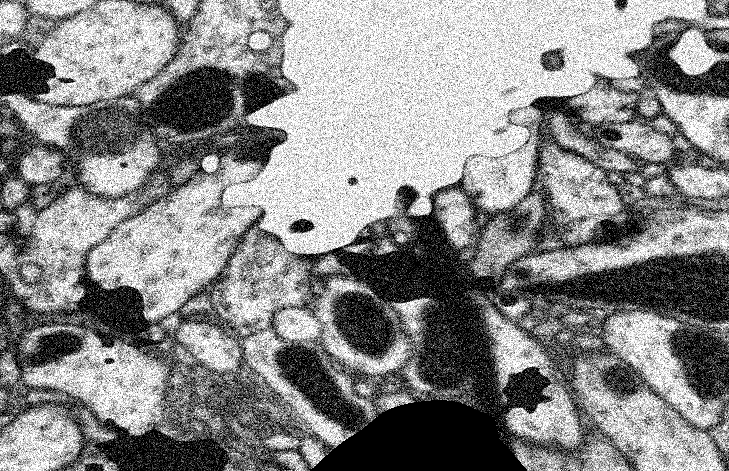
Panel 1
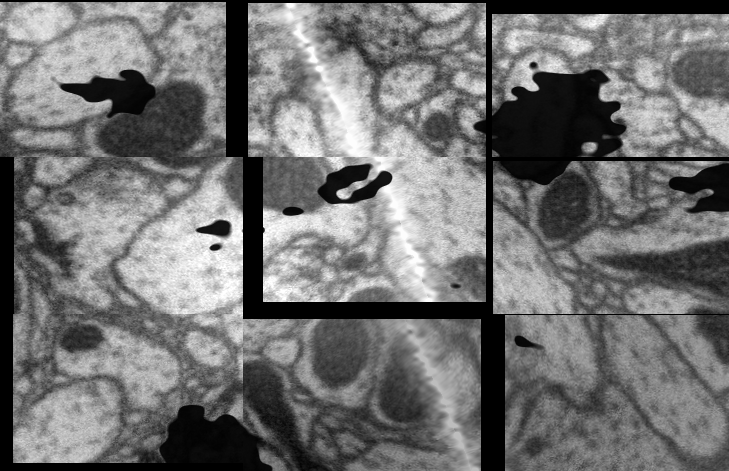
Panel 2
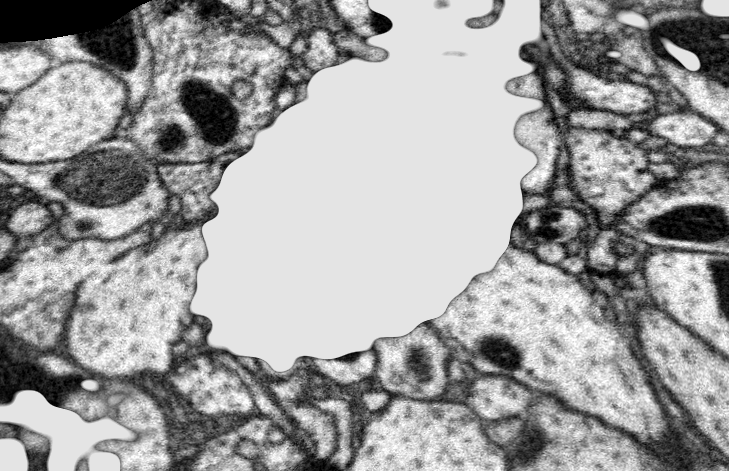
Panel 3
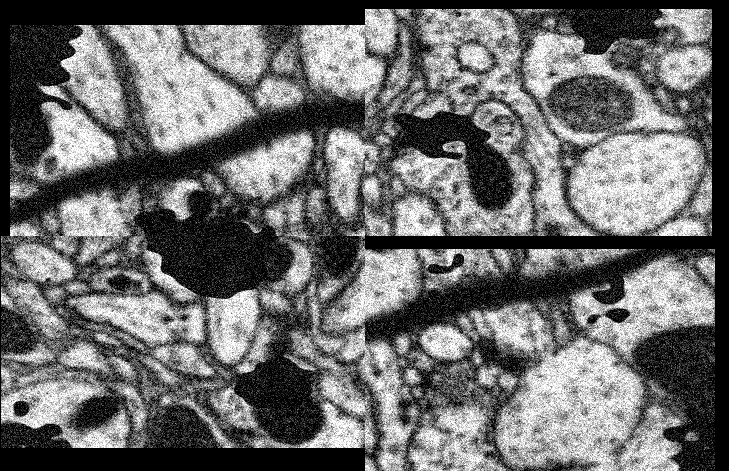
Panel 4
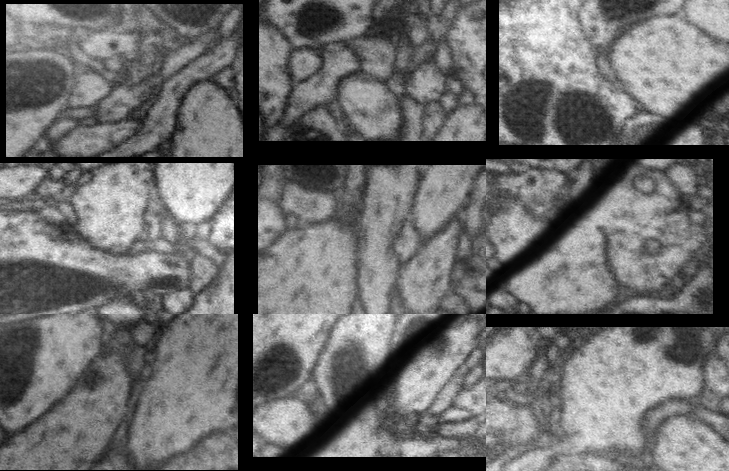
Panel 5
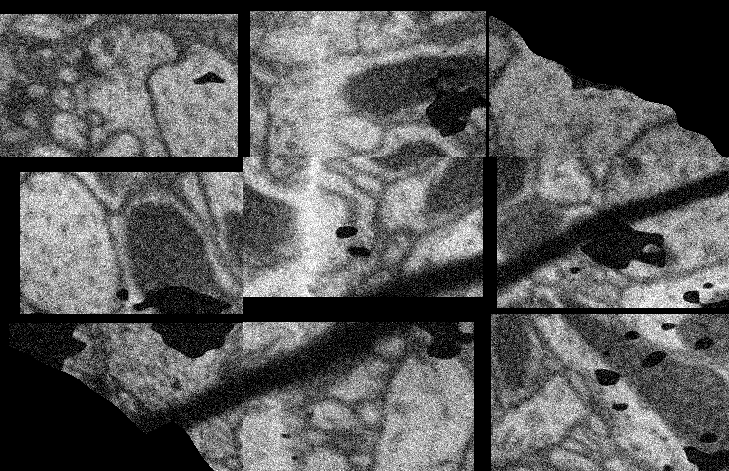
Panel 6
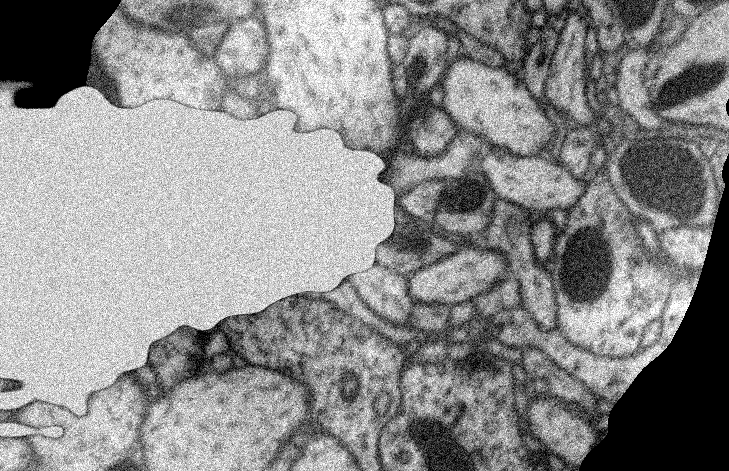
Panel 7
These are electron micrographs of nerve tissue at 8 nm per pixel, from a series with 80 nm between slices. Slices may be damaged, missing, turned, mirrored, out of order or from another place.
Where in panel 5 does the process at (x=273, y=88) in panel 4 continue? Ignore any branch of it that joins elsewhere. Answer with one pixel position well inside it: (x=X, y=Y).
(x=282, y=423)

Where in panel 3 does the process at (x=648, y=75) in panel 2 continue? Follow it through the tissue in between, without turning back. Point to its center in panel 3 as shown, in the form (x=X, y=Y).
(x=630, y=51)

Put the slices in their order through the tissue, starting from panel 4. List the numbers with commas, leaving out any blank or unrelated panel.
4, 7, 3, 5, 1, 6, 2

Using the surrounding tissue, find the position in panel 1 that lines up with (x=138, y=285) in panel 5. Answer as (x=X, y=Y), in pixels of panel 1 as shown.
(x=554, y=287)

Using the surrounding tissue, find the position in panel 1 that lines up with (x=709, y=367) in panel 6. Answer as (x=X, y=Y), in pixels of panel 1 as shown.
(x=710, y=323)

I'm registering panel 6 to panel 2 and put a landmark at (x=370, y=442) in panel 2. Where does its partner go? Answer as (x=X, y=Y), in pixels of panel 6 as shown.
(x=499, y=135)

